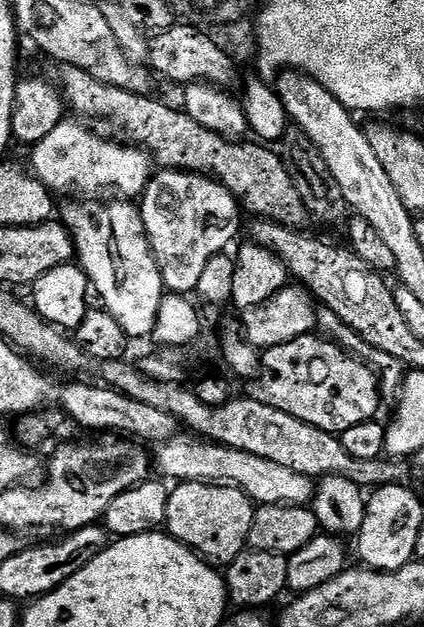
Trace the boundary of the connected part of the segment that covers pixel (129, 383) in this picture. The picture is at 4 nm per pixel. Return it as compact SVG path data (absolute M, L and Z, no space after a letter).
M130 360L100 361L94 366L95 373L102 384L115 389L118 393L129 395L129 399L137 399L137 403L145 403L149 407L157 407L157 411L165 411L173 415L180 424L200 438L214 441L237 451L245 451L249 455L257 455L261 459L269 459L273 463L281 463L281 467L289 467L289 471L297 471L312 479L325 477L344 477L361 487L378 487L394 485L402 482L404 465L397 459L353 459L345 447L341 447L338 436L326 433L285 411L275 409L264 401L255 400L247 395L238 401L226 401L221 407L209 407L201 403L194 388L186 389L183 383L160 383L141 375L138 368L130 365Z

